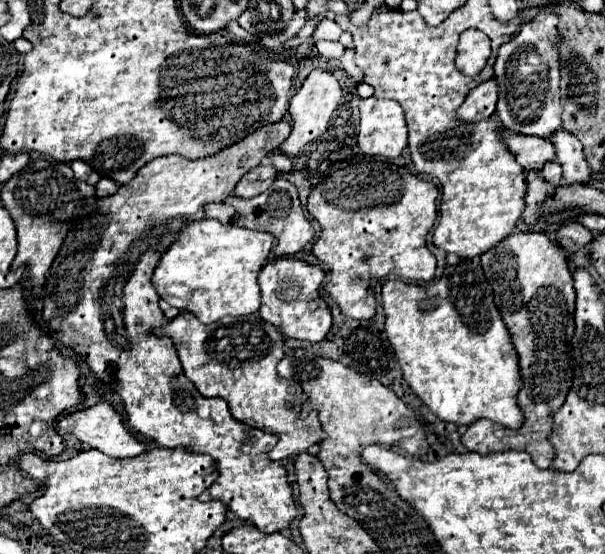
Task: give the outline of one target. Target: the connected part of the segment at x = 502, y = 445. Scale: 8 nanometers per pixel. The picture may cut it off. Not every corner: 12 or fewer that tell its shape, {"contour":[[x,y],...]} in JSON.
{"contour":[[512,233],[482,255],[520,365],[516,431],[474,421],[468,451],[548,469],[572,385],[574,287],[560,245]]}

